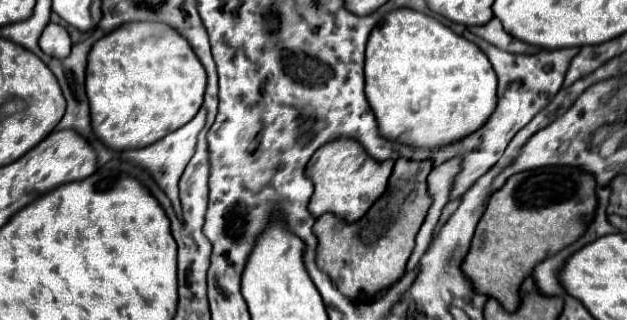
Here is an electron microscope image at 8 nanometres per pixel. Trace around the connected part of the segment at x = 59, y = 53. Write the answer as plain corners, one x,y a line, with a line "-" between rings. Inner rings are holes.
50,22
40,36
40,48
44,54
48,54
52,58
66,58
72,48
72,42
70,42
66,28

